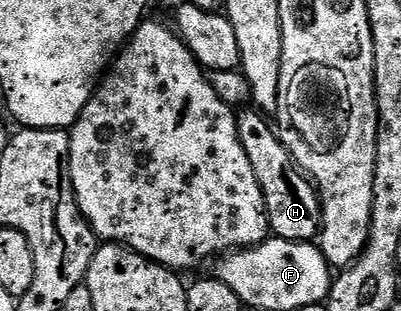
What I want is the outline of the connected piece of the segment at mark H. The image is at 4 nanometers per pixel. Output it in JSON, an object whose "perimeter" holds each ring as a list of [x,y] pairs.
{"perimeter":[[[242,110],[237,115],[237,132],[263,193],[270,232],[276,238],[292,243],[316,240],[321,230],[321,196],[317,194],[312,179],[302,171],[301,166],[293,159],[293,154],[281,142],[270,120],[268,123],[265,120],[268,118],[260,110],[252,110]]]}

